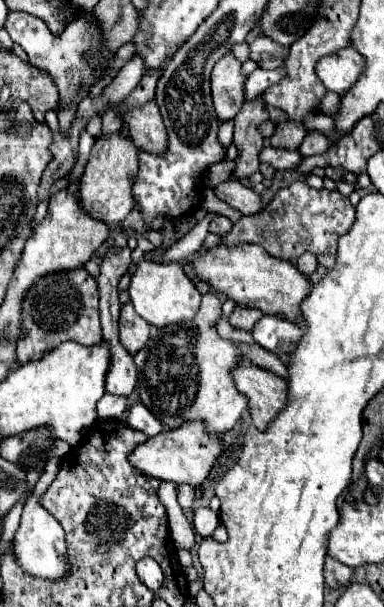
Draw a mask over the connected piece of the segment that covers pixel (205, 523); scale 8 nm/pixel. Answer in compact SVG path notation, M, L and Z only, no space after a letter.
M198 508L194 512L194 530L200 536L212 536L212 532L218 528L220 518L218 512L212 512L210 508Z

